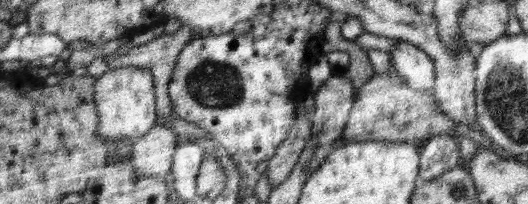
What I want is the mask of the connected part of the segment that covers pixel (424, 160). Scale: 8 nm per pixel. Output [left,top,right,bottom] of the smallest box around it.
[418,133,462,181]

